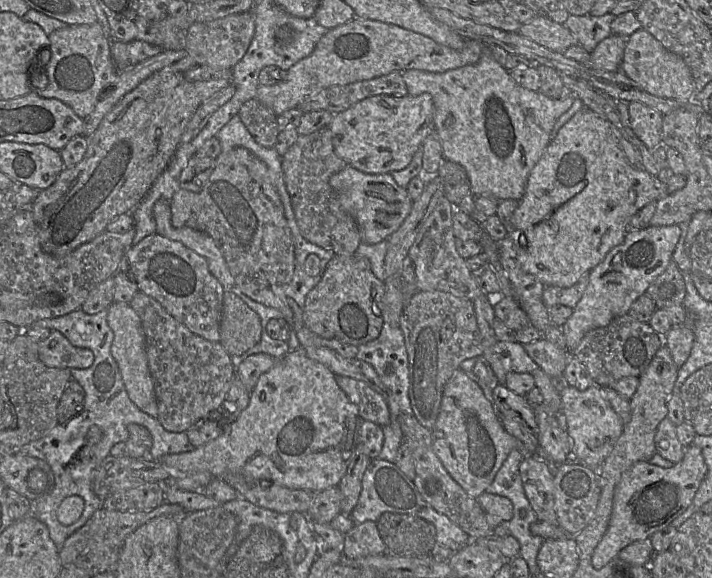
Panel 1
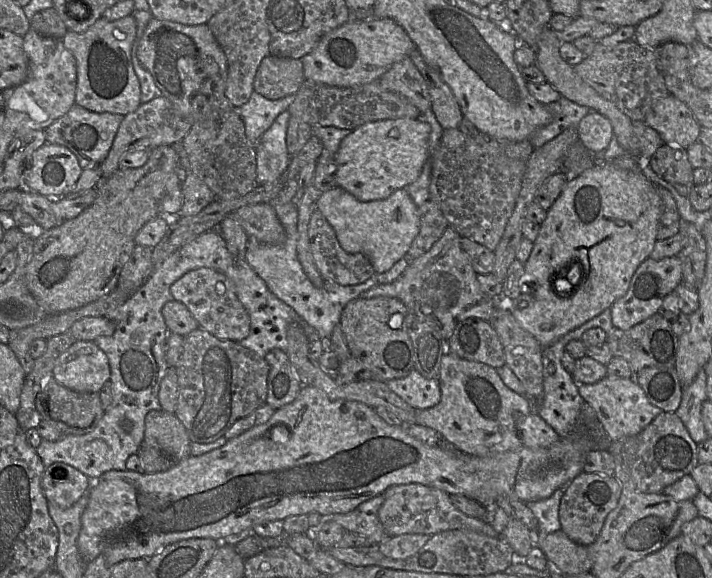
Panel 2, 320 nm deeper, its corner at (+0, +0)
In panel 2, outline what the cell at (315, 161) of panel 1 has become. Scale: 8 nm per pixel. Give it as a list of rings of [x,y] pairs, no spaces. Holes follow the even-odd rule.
[[[315,209],[310,217],[308,226],[310,250],[316,268],[325,280],[339,285],[357,285],[365,282],[375,274],[368,258],[361,253],[348,253],[340,245],[335,231],[325,217]]]

